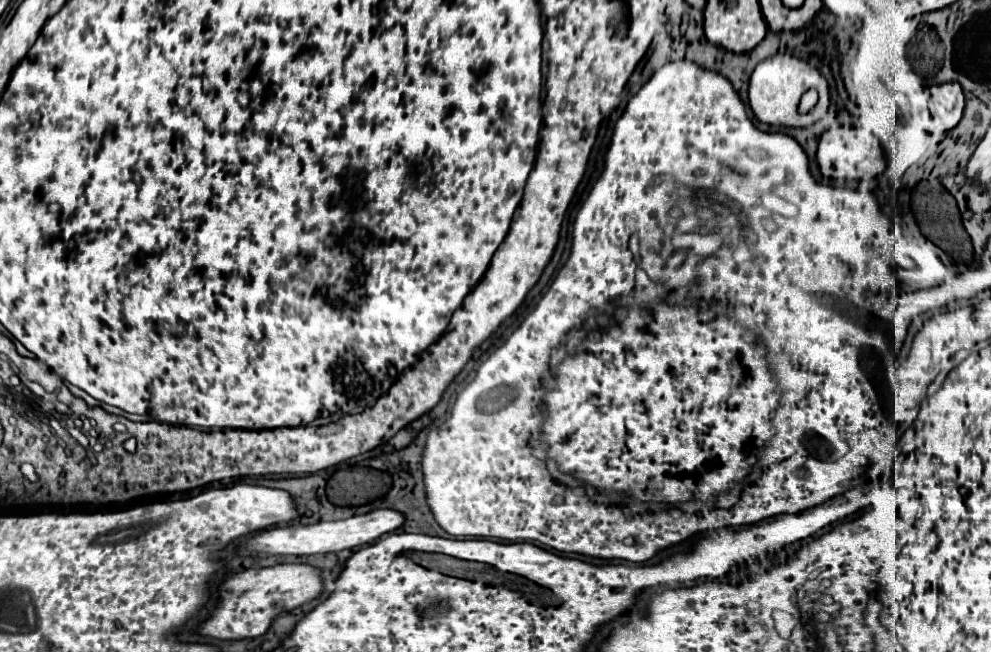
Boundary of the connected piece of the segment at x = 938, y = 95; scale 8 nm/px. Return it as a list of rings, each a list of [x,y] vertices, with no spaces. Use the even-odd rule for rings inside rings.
[[[956,82],[934,86],[930,90],[928,110],[936,128],[940,126],[944,130],[952,130],[954,126],[958,126],[958,122],[962,120],[962,112],[964,112],[962,88]]]

